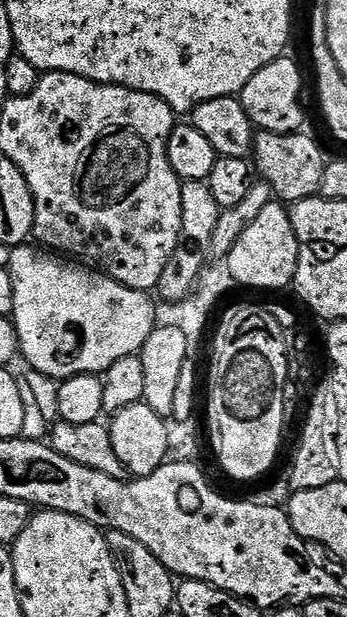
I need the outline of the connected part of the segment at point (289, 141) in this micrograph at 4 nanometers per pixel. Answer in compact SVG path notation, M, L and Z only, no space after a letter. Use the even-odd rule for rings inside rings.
M260 131L256 136L255 170L263 182L270 184L273 196L288 205L313 198L322 185L326 154L310 136L304 134L279 135Z

